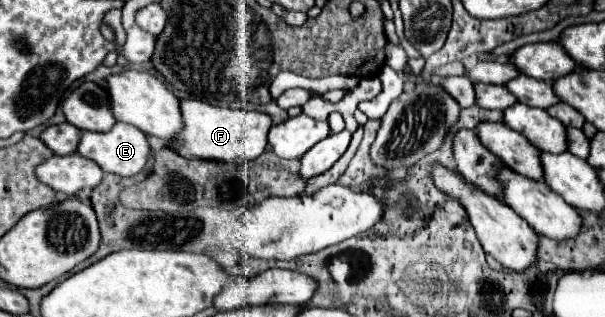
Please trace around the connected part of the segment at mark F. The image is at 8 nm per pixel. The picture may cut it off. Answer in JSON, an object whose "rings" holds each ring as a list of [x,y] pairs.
{"rings":[[[181,100],[181,114],[185,128],[171,142],[171,148],[183,158],[203,158],[219,162],[251,162],[267,148],[267,134],[273,126],[269,114],[255,110],[219,108],[201,100]]]}

